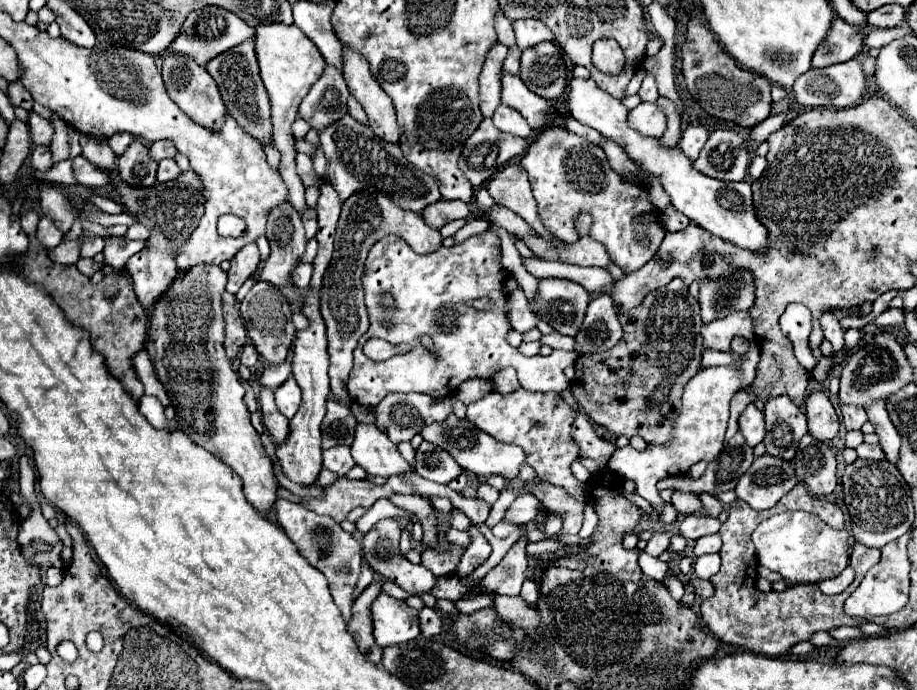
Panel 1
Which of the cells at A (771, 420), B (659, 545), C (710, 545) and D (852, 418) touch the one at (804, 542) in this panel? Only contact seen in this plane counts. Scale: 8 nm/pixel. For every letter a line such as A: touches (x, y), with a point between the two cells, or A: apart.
A: apart
B: apart
C: apart
D: apart

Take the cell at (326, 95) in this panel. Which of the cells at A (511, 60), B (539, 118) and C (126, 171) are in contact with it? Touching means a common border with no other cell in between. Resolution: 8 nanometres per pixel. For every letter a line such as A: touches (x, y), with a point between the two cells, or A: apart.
A: apart
B: apart
C: apart

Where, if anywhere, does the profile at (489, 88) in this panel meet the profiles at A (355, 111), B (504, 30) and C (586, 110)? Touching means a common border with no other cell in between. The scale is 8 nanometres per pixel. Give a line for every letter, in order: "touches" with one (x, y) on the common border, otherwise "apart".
A: apart
B: touches (503, 44)
C: apart

